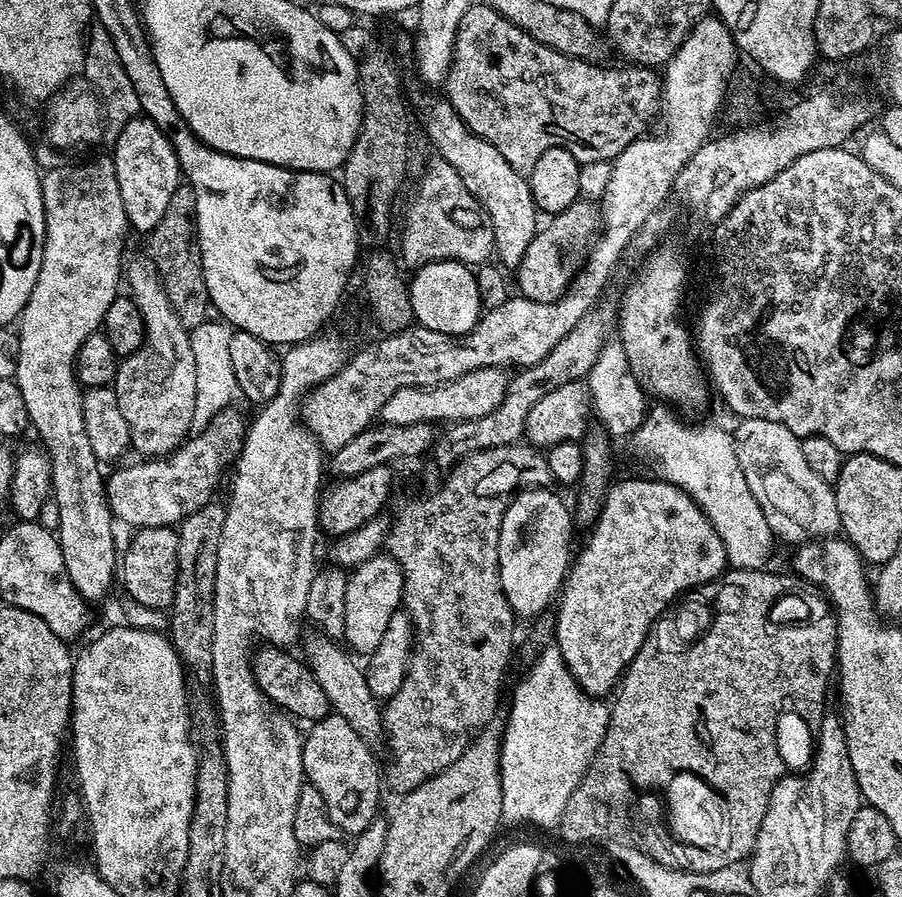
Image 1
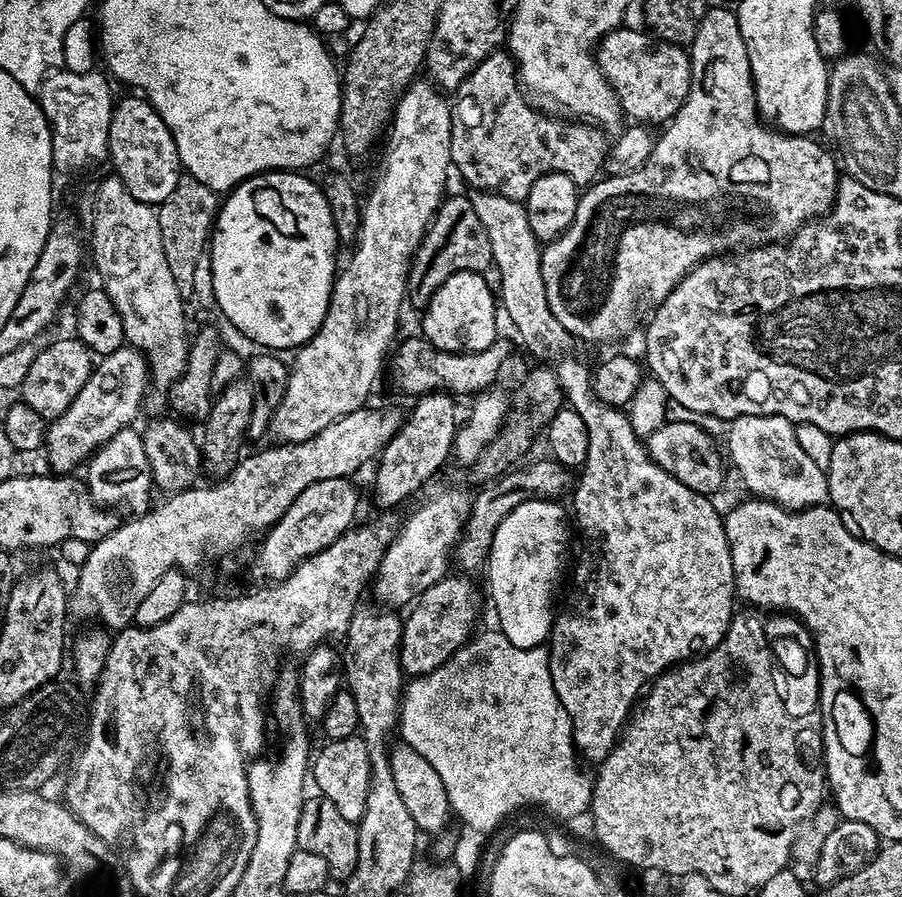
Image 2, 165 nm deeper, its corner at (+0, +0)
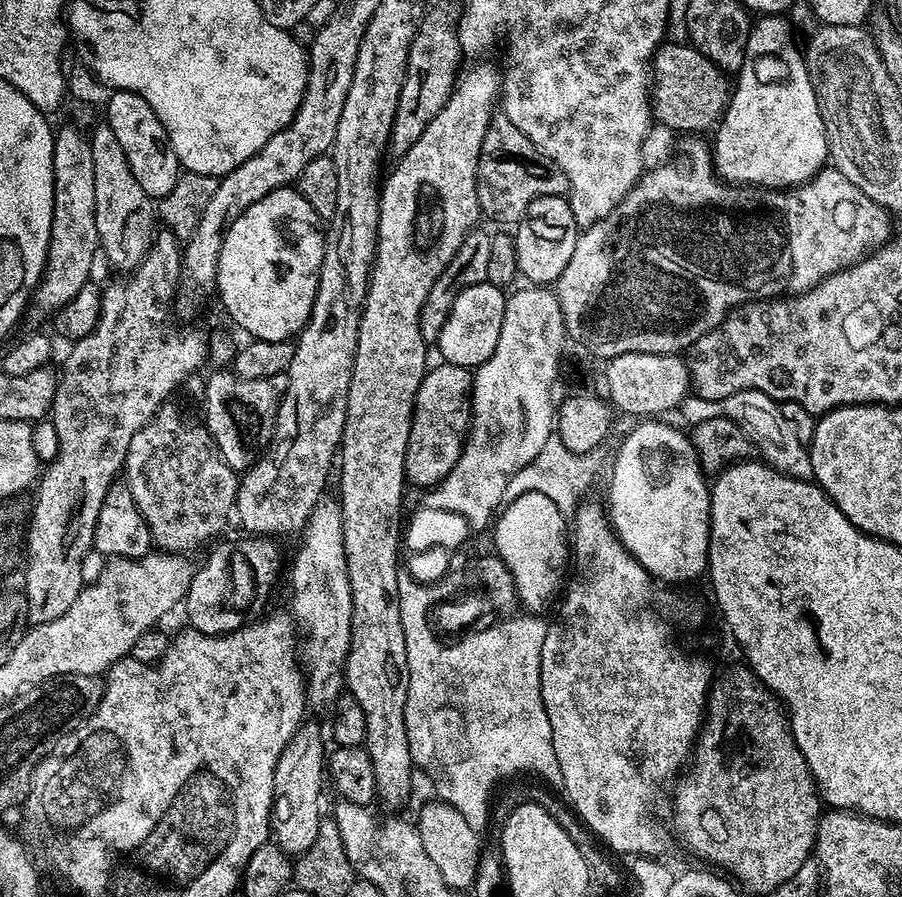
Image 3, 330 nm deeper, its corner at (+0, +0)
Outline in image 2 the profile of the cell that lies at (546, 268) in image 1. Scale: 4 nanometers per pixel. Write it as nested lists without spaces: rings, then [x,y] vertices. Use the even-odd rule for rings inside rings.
[[[708,6],[705,16],[698,24],[697,33],[690,43],[690,59],[692,62],[692,81],[686,102],[667,121],[664,133],[655,137],[650,158],[636,172],[627,172],[621,176],[605,175],[597,179],[591,186],[583,189],[580,201],[574,214],[574,222],[557,236],[543,245],[540,254],[542,266],[542,282],[546,282],[546,302],[550,302],[550,310],[554,310],[554,318],[566,326],[577,341],[589,340],[592,344],[604,344],[607,340],[620,340],[627,332],[636,328],[636,319],[640,316],[639,304],[655,306],[661,304],[678,286],[678,282],[691,268],[696,268],[703,260],[712,256],[723,256],[735,253],[745,246],[772,246],[777,242],[787,241],[796,235],[805,224],[823,217],[836,201],[838,160],[808,134],[789,134],[769,126],[762,119],[756,108],[756,87],[750,70],[750,54],[746,54],[746,42],[742,42],[742,30],[738,26],[735,11],[729,8]]]

